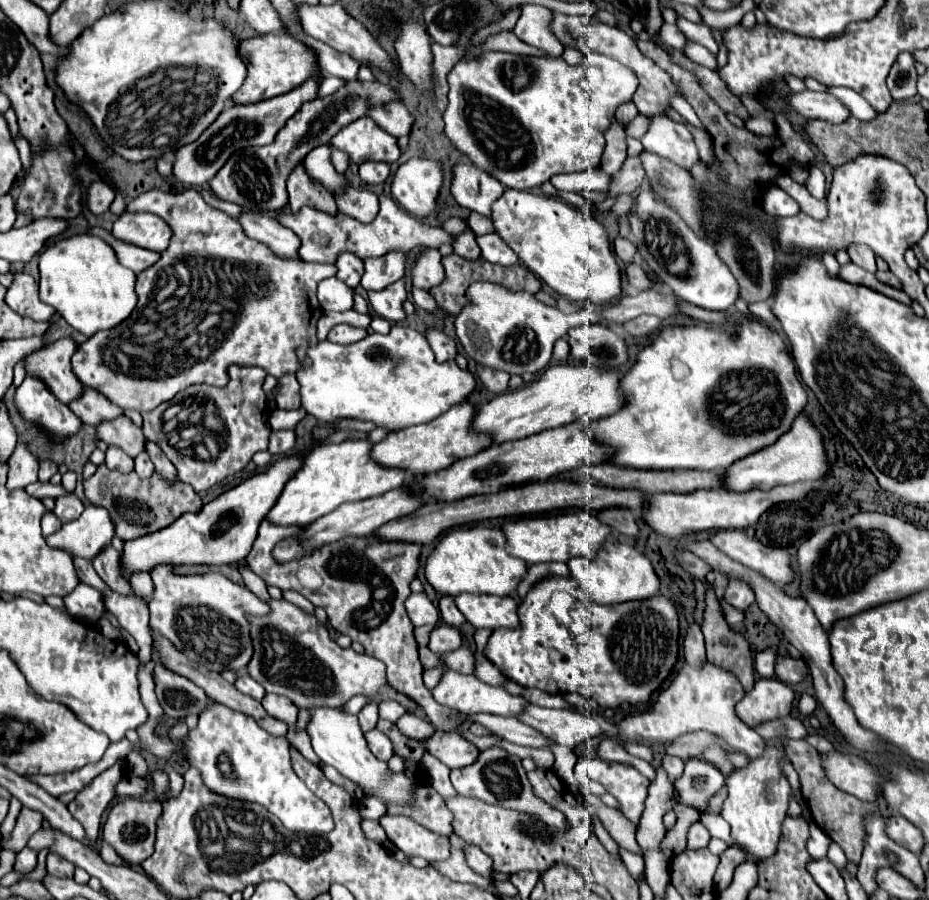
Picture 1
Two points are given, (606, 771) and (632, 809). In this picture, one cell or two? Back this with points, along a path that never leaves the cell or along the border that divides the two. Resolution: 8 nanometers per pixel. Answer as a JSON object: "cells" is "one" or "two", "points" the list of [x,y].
{"cells":"one","points":[[626,787]]}

